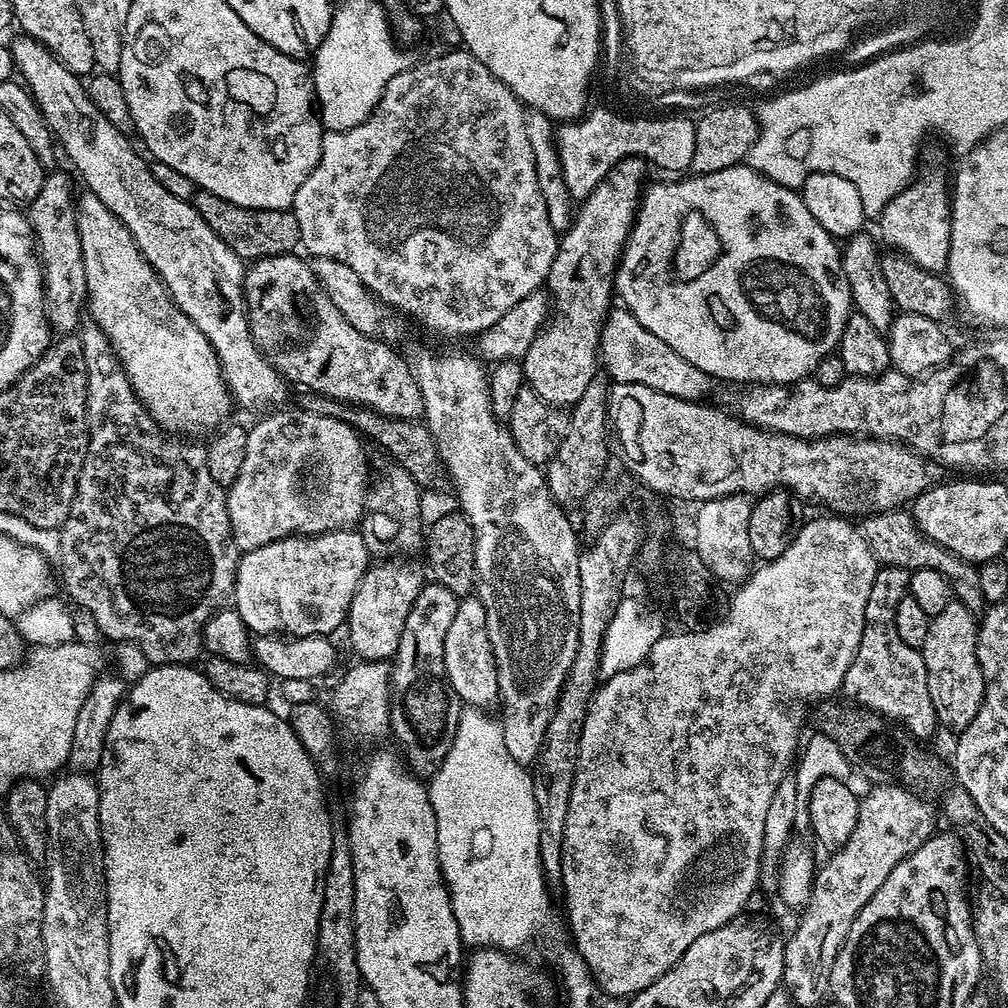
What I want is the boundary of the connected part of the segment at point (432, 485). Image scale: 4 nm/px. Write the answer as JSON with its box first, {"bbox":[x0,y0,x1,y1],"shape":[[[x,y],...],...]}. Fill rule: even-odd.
{"bbox":[298,392,451,492],"shape":[[[309,392],[302,395],[304,396],[298,404],[301,411],[318,414],[319,417],[338,418],[339,421],[346,422],[352,428],[355,428],[357,433],[365,437],[370,436],[394,458],[393,463],[397,467],[407,470],[422,490],[440,492],[447,487],[448,489],[451,487],[451,479],[445,473],[443,461],[439,458],[436,439],[425,423],[409,420],[391,421],[388,417],[379,415],[374,411],[344,404],[340,400],[332,399],[329,396]]]}

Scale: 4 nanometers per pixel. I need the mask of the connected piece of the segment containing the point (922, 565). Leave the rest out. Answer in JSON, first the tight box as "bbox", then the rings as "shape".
{"bbox":[863,511,986,614],"shape":[[[911,511],[877,512],[865,515],[863,520],[864,537],[881,565],[902,566],[909,570],[913,568],[938,570],[946,577],[946,582],[950,582],[953,597],[962,606],[966,606],[966,610],[970,610],[973,614],[985,611],[986,601],[982,596],[982,585],[978,579],[979,567],[968,560],[958,558],[949,548],[938,546],[938,542],[934,542],[929,536],[922,534],[922,530],[916,524]]]}

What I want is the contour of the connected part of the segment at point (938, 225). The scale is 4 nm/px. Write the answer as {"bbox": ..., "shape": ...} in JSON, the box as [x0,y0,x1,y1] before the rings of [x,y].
{"bbox":[878,168,952,273],"shape":[[[940,168],[929,172],[921,171],[908,187],[900,191],[887,204],[878,217],[880,223],[879,239],[889,244],[901,256],[907,256],[922,270],[943,273],[948,266],[950,234],[952,233],[952,202],[950,199],[950,180],[944,177]]]}

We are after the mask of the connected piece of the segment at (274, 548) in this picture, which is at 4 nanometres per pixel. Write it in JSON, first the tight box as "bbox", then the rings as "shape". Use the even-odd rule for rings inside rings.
{"bbox":[234,528,370,636],"shape":[[[338,528],[334,532],[319,532],[317,536],[290,535],[284,540],[272,540],[266,546],[258,546],[258,550],[250,550],[240,557],[240,565],[236,567],[236,590],[234,607],[242,622],[246,622],[248,631],[253,634],[287,634],[293,636],[328,636],[336,627],[343,625],[348,618],[350,602],[360,585],[360,579],[370,567],[370,557],[366,550],[366,542],[360,537],[359,531],[352,528]]]}

